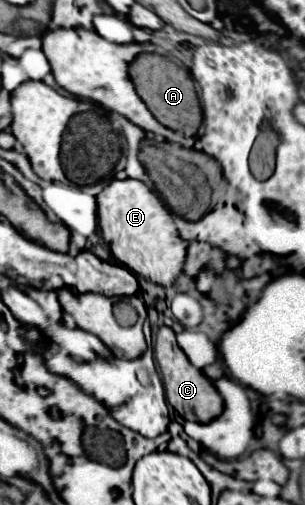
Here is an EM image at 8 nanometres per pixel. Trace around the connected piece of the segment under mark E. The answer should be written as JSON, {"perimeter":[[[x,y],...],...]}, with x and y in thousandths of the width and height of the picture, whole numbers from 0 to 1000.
{"perimeter":[[[374,354],[315,390],[321,442],[341,477],[361,485],[367,505],[413,525],[433,541],[466,545],[531,568],[551,568],[597,541],[616,481],[584,465],[564,422],[505,378],[452,354]]]}

